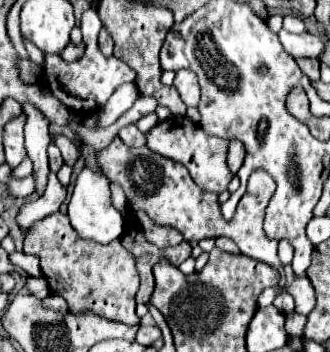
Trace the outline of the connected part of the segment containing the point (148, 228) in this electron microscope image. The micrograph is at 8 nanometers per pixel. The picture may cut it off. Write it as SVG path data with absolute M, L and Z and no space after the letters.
M138 212L136 214L142 230L144 230L144 236L150 244L158 246L158 248L168 248L179 245L183 240L183 236L178 230L174 228L162 228L158 224L154 224L144 212Z

